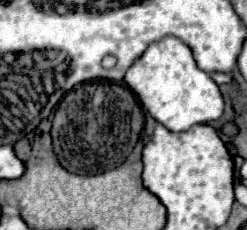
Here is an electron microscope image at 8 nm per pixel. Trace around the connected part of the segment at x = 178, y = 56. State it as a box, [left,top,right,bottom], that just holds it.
[124,36,224,132]

